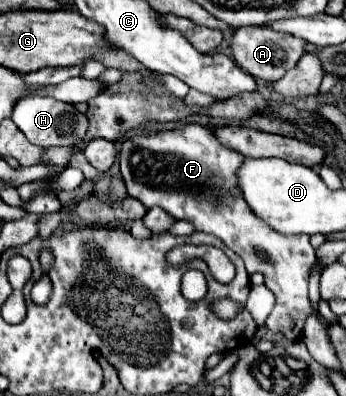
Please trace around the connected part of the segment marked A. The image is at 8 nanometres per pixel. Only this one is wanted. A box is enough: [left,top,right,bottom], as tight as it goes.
[231,27,307,81]

